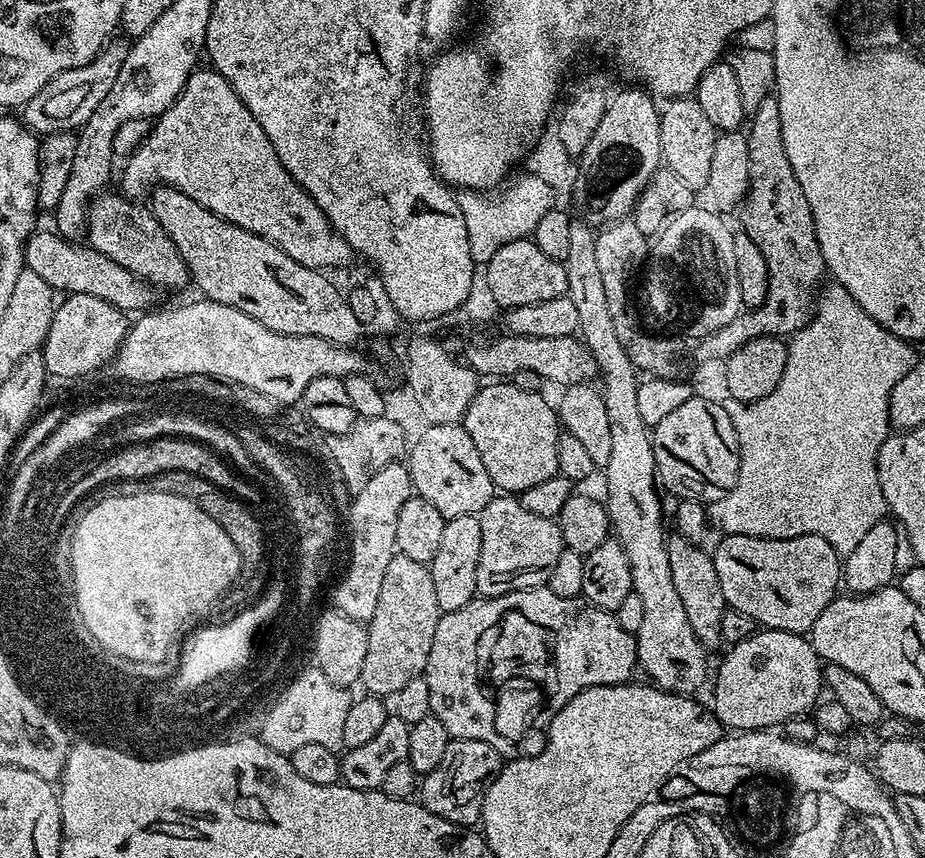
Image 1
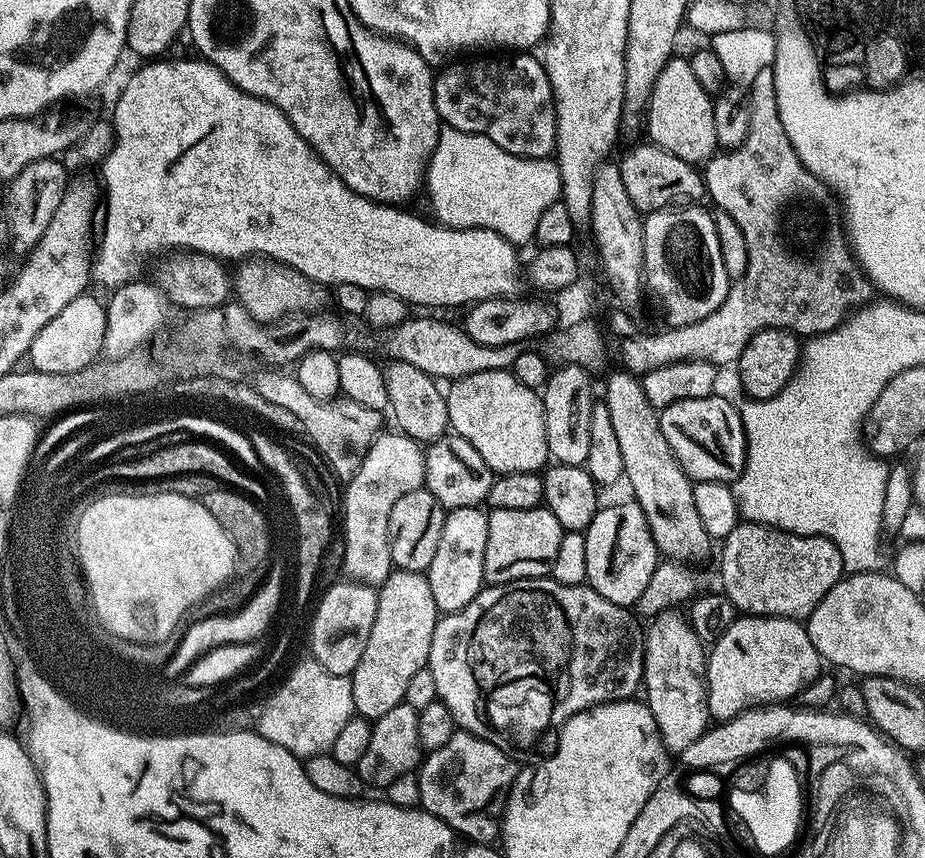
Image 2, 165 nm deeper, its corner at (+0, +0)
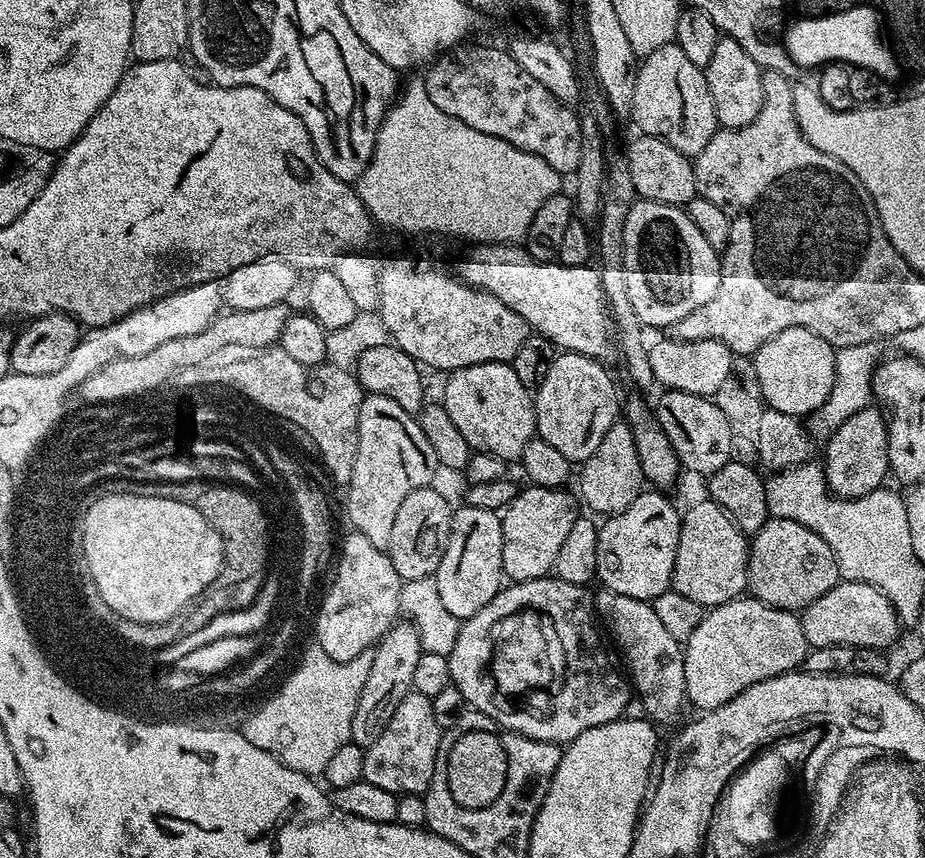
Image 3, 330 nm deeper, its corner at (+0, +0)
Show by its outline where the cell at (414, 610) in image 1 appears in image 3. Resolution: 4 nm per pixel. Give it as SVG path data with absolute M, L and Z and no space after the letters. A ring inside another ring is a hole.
M410 622L393 624L392 629L375 645L370 674L366 677L366 686L362 686L358 710L354 710L351 743L367 750L374 742L378 742L382 730L386 730L386 722L390 722L394 710L398 710L398 702L402 702L402 698L406 698L406 694L412 691L414 670L421 651L420 635Z

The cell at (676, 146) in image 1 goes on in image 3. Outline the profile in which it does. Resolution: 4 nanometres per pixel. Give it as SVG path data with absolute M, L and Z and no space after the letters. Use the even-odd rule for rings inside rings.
M675 42L654 50L649 56L639 61L634 82L634 102L630 113L630 120L637 124L639 131L646 136L662 138L674 146L682 155L694 158L702 150L706 150L706 142L714 138L718 130L716 115L714 114L714 98L710 98L710 86L704 77L704 69L694 66L686 54Z

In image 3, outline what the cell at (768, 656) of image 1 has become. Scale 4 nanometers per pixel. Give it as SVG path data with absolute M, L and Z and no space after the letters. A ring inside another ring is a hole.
M737 598L719 604L717 608L705 611L702 622L698 622L698 630L690 634L682 648L687 703L700 708L696 710L712 712L718 706L730 702L730 698L742 694L742 690L754 686L754 682L766 682L766 678L797 671L803 665L808 650L806 634L802 634L802 622L797 613L763 604L755 598Z

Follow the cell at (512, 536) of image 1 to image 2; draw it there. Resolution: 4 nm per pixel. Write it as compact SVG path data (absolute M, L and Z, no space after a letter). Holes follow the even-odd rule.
M547 506L530 510L498 510L488 512L484 583L509 584L515 580L539 580L547 577L558 542L564 537L564 527L550 514Z

